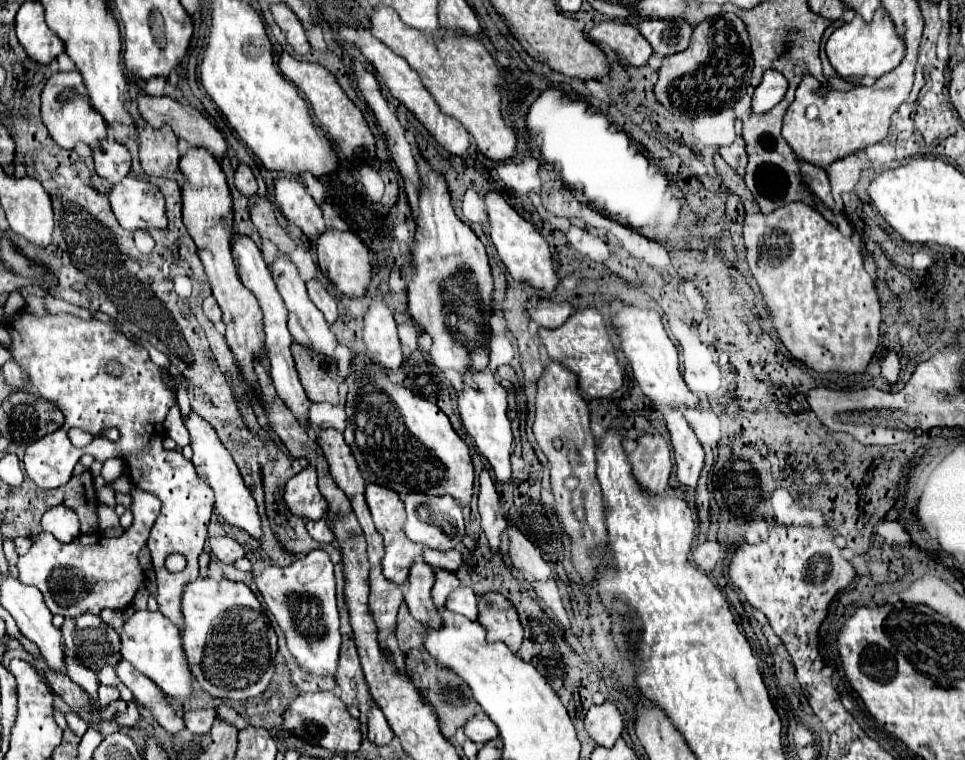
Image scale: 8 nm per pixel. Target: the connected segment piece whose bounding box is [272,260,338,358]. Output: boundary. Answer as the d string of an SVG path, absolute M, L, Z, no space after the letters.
M284 260L274 262L272 268L274 268L272 270L272 278L274 278L276 286L278 286L278 292L280 292L282 300L284 300L284 304L286 304L286 308L288 308L288 330L290 330L294 342L298 342L300 346L306 346L306 350L312 350L312 352L318 352L318 354L324 354L324 356L334 358L334 348L338 346L336 336L332 334L332 330L326 324L326 320L320 314L320 310L308 298L306 284L300 278L298 268L292 262L284 262Z

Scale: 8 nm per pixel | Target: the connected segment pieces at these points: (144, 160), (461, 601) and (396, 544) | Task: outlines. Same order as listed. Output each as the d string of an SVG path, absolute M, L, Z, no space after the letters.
M132 106L130 116L134 118L138 126L138 136L140 136L140 164L148 176L162 176L162 178L174 178L182 180L184 176L178 170L178 138L172 132L170 126L162 126L160 130L154 130L148 126L140 112Z
M460 586L460 590L454 590L448 596L448 602L444 604L444 608L450 610L450 612L456 612L456 614L462 614L470 620L476 620L476 616L478 616L478 598L472 592L472 588Z
M368 484L366 486L366 502L370 506L372 518L374 518L374 526L376 530L382 534L384 538L384 548L386 548L386 556L384 556L384 576L388 580L392 580L398 586L406 586L408 582L408 570L412 568L412 562L416 562L416 558L422 556L422 548L418 542L412 542L406 534L404 534L404 522L406 522L406 510L404 504L400 500L400 496L394 490L388 490L386 486L380 484Z

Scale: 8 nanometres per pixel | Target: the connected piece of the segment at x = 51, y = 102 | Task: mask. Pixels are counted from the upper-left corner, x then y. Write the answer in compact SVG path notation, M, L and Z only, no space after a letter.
M78 70L72 72L56 72L48 78L42 90L42 120L60 148L72 150L78 142L92 144L106 138L106 124L100 112L92 110L88 104L88 90L82 82L82 74Z

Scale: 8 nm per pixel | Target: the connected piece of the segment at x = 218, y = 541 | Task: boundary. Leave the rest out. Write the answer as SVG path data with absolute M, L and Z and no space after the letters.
M228 536L210 538L210 548L212 548L214 558L218 558L224 564L232 564L232 562L244 558L244 548L236 540L232 540Z

